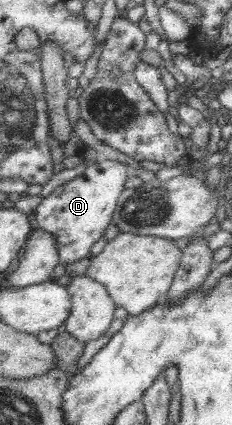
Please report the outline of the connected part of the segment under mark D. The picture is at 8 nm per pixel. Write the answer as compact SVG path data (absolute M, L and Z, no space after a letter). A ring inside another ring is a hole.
M102 158L89 163L89 167L71 181L57 187L51 194L41 200L34 212L35 227L42 228L45 232L50 232L56 236L61 253L61 264L74 263L83 258L91 259L90 248L104 236L106 228L113 224L116 206L119 204L119 198L127 189L126 182L130 176L130 168L118 161Z

